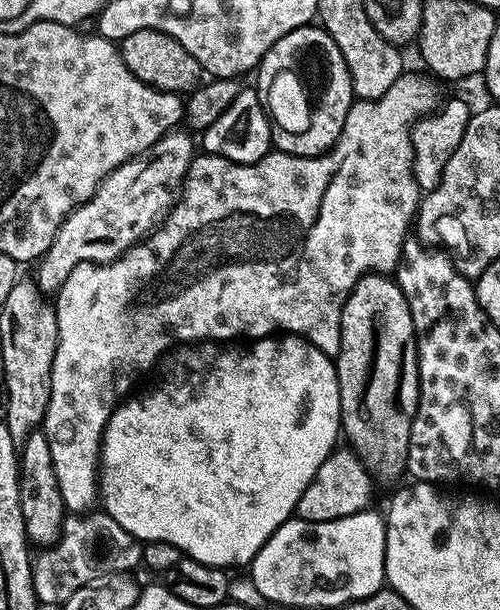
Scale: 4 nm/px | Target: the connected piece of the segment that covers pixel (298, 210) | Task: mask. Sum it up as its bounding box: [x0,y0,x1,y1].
[40,70,440,514]

